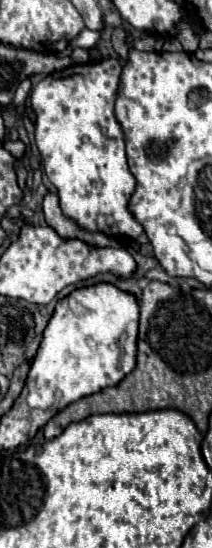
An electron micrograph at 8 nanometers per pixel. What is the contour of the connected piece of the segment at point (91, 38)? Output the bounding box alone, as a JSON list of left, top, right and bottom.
[70,28,100,50]

